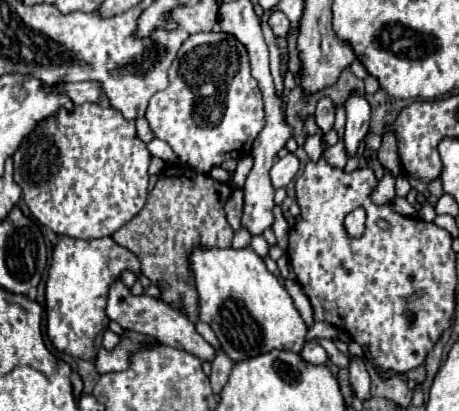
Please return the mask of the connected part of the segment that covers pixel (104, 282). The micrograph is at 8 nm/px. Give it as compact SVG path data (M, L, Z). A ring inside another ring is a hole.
M59 236L59 244L53 250L51 258L51 268L47 276L47 334L53 342L53 346L59 352L71 354L81 360L95 360L101 340L105 330L109 328L109 318L105 314L105 304L107 304L107 292L113 280L121 276L123 270L139 272L139 260L125 248L117 246L109 236L107 238L97 238L97 240L77 240L69 236Z

